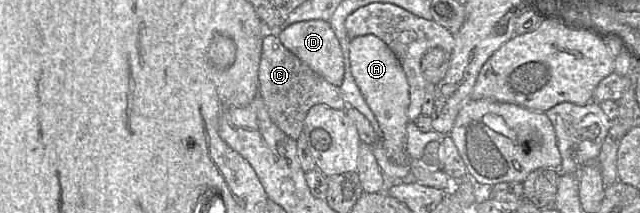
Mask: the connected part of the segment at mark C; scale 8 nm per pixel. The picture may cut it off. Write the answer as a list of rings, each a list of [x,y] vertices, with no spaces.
[[[266,32],[262,39],[258,95],[265,103],[272,121],[287,136],[297,140],[302,134],[304,119],[314,105],[321,104],[336,110],[345,110],[349,106],[340,87],[325,81],[288,51],[279,41],[277,33]]]

